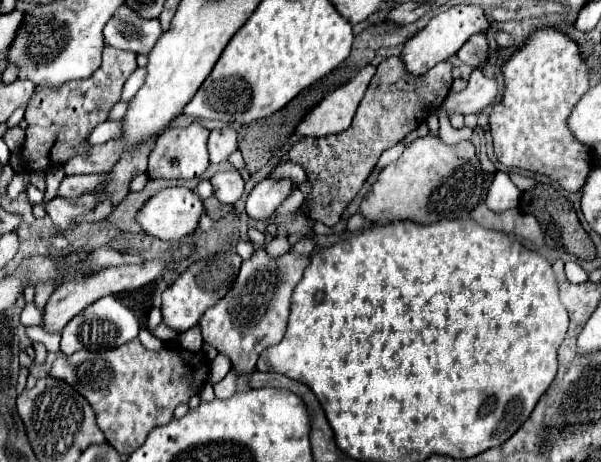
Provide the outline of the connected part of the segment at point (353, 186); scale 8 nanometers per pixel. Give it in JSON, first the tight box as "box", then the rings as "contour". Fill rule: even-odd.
{"box":[287,57,453,227],"contour":[[[401,57],[383,59],[347,131],[327,135],[325,139],[305,137],[289,149],[287,161],[297,163],[305,169],[307,183],[311,189],[297,213],[329,227],[335,225],[343,209],[357,195],[363,181],[377,165],[379,155],[395,143],[403,141],[407,133],[417,129],[423,123],[423,119],[429,117],[429,113],[441,107],[441,103],[451,91],[451,71],[453,65],[449,61],[443,61],[429,69],[425,75],[411,75],[405,69]]]}

